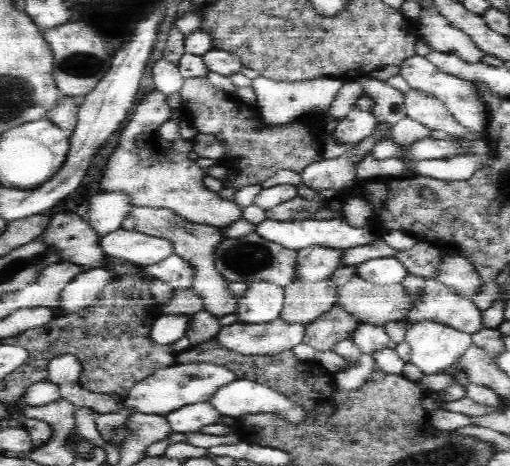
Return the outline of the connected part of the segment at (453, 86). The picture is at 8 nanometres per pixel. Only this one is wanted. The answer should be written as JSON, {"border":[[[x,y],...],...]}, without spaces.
{"border":[[[418,54],[406,58],[400,65],[401,71],[399,72],[399,76],[406,80],[410,88],[422,90],[439,98],[450,109],[456,120],[466,126],[466,128],[484,131],[488,123],[488,108],[484,101],[480,101],[474,95],[470,83],[466,83],[454,76],[450,76],[450,74],[440,71],[440,69],[436,68],[424,56],[418,56]]]}

